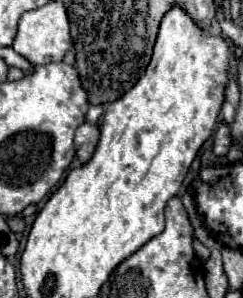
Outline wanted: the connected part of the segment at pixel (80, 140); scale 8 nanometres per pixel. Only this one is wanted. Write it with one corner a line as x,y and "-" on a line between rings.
82,123
76,129
76,137
74,137
74,147
76,147
76,157
80,159
80,163
88,163
90,157
96,151
100,139
100,129
98,125
90,125
90,123

